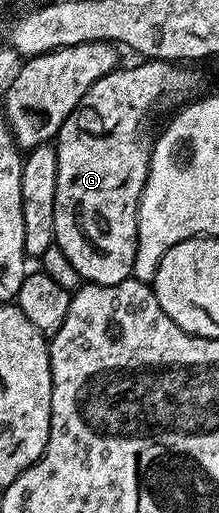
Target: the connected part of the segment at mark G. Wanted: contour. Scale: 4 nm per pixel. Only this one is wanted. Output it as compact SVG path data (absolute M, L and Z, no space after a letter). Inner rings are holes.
M146 60L138 62L135 68L125 68L119 66L113 72L108 73L104 78L100 78L84 94L84 98L68 114L64 126L60 126L56 137L56 147L58 150L58 173L56 174L56 234L54 243L57 251L62 251L62 256L74 267L74 272L78 276L83 276L83 281L100 286L116 286L120 282L131 279L134 275L134 263L136 262L136 246L138 245L138 203L142 197L142 191L146 185L146 175L150 169L150 149L152 147L152 132L150 136L150 115L161 106L162 100L178 100L181 96L186 96L194 88L194 76L189 72L189 67L178 62L167 62L165 60Z

